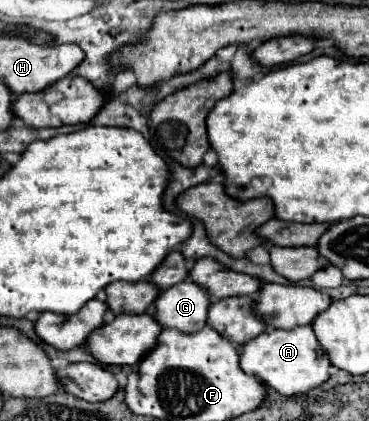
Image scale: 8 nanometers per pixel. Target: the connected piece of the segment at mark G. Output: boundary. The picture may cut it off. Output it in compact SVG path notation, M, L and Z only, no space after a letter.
M184 280L154 300L154 320L162 328L176 328L186 334L206 326L210 296L194 282Z

